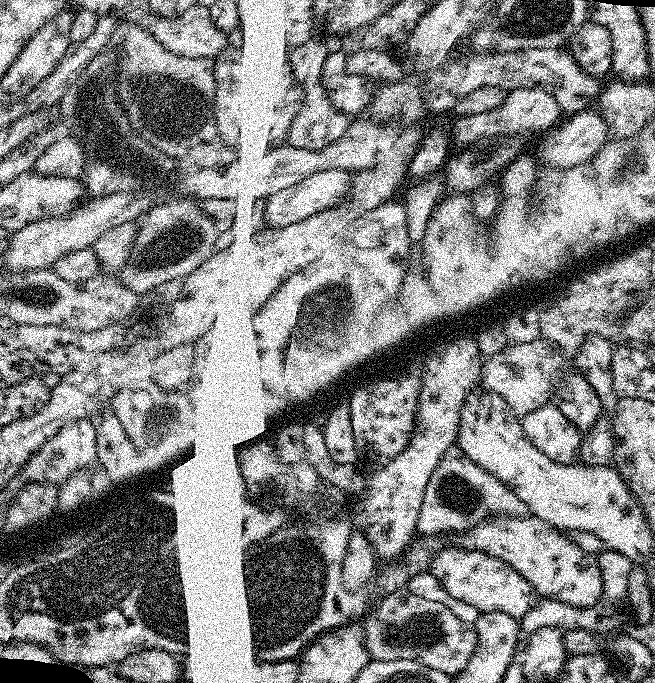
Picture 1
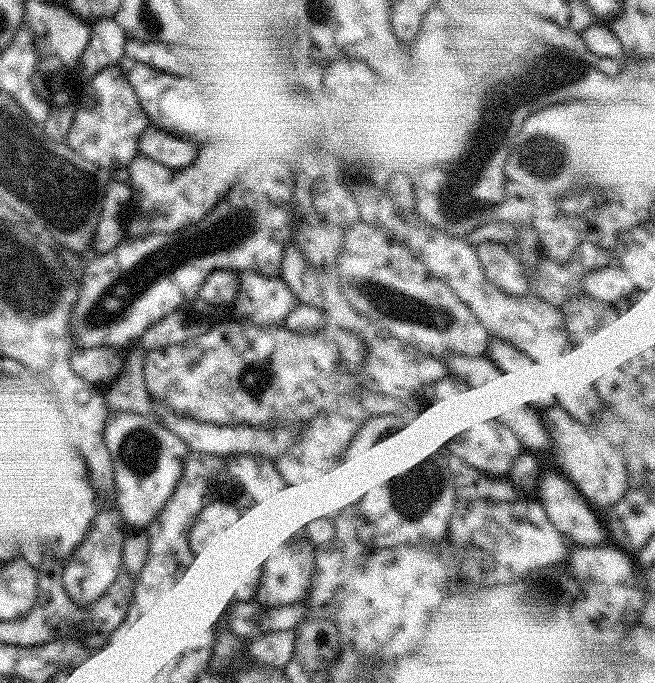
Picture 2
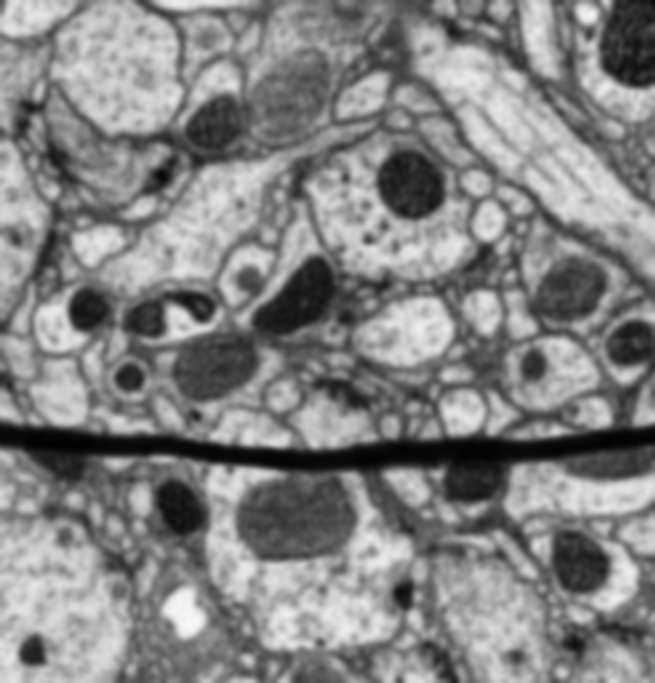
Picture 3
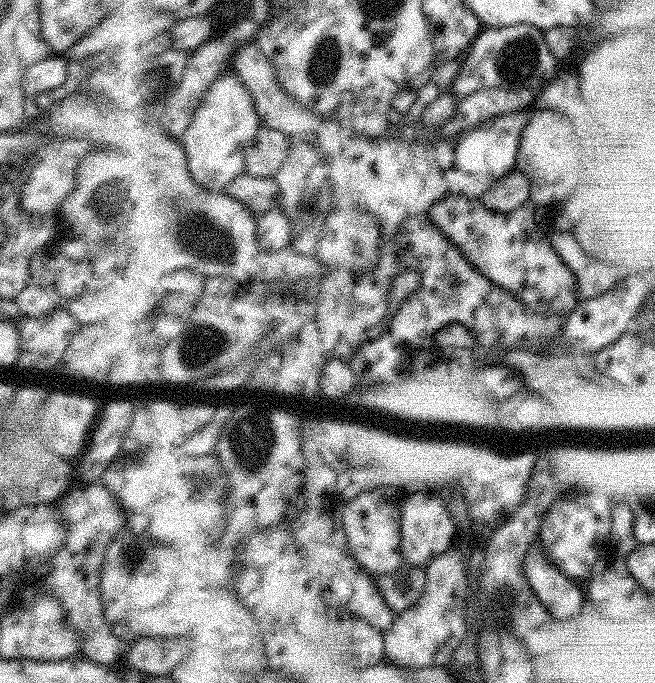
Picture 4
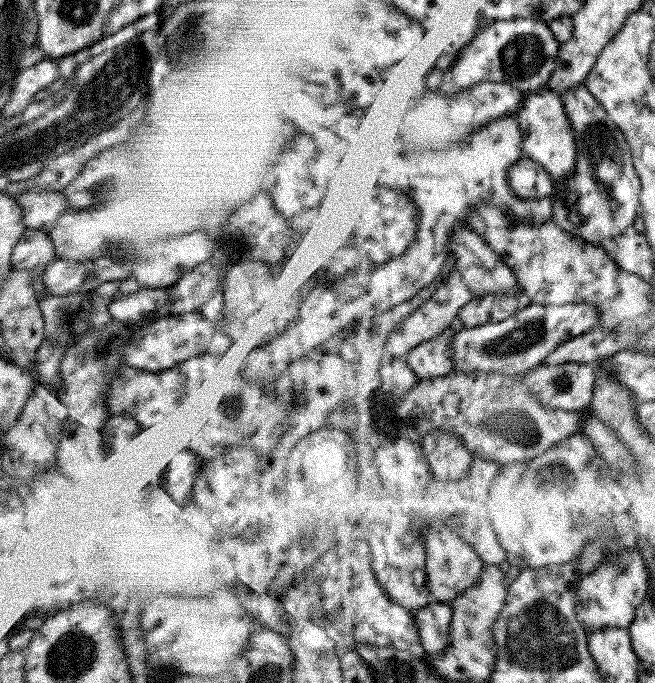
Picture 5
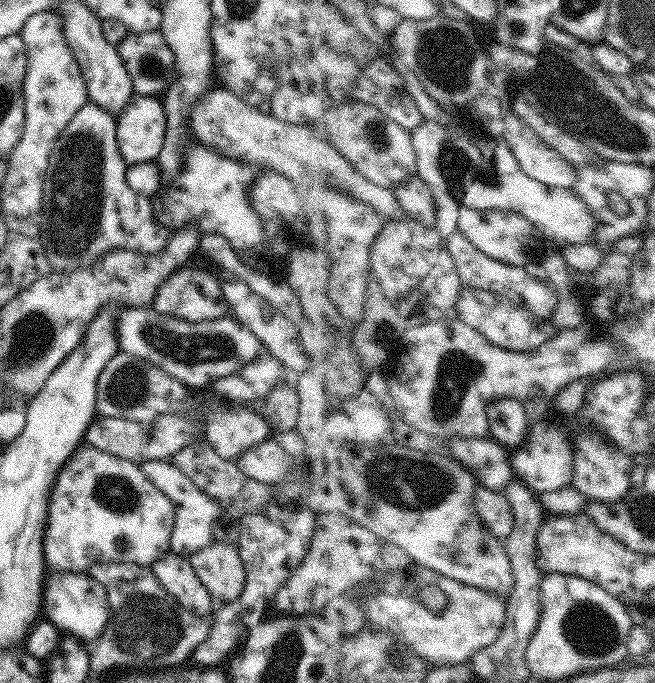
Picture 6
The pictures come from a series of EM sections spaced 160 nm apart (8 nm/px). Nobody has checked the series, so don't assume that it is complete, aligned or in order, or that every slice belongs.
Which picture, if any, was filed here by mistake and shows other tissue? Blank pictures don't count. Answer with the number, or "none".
3

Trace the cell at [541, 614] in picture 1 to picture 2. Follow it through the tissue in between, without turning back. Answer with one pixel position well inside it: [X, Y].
[54, 618]

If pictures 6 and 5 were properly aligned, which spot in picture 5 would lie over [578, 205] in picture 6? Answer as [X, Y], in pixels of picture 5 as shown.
[81, 220]

